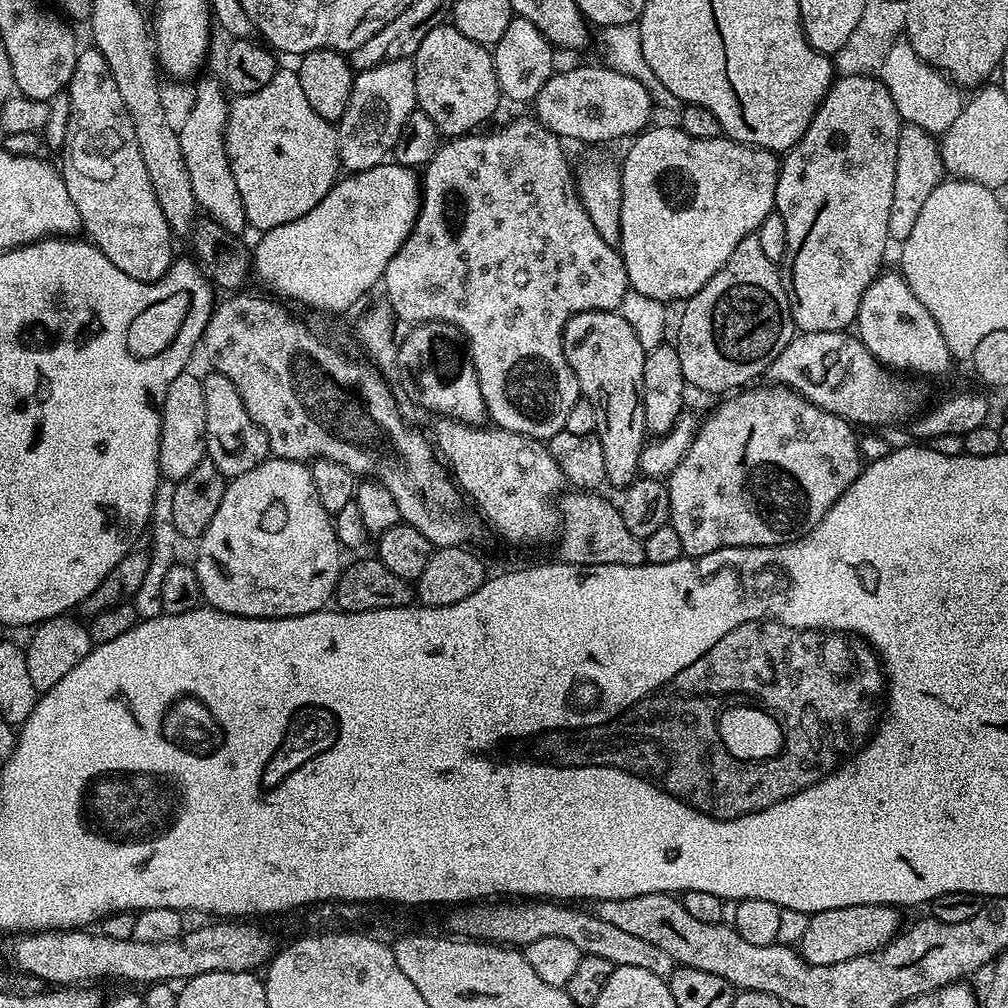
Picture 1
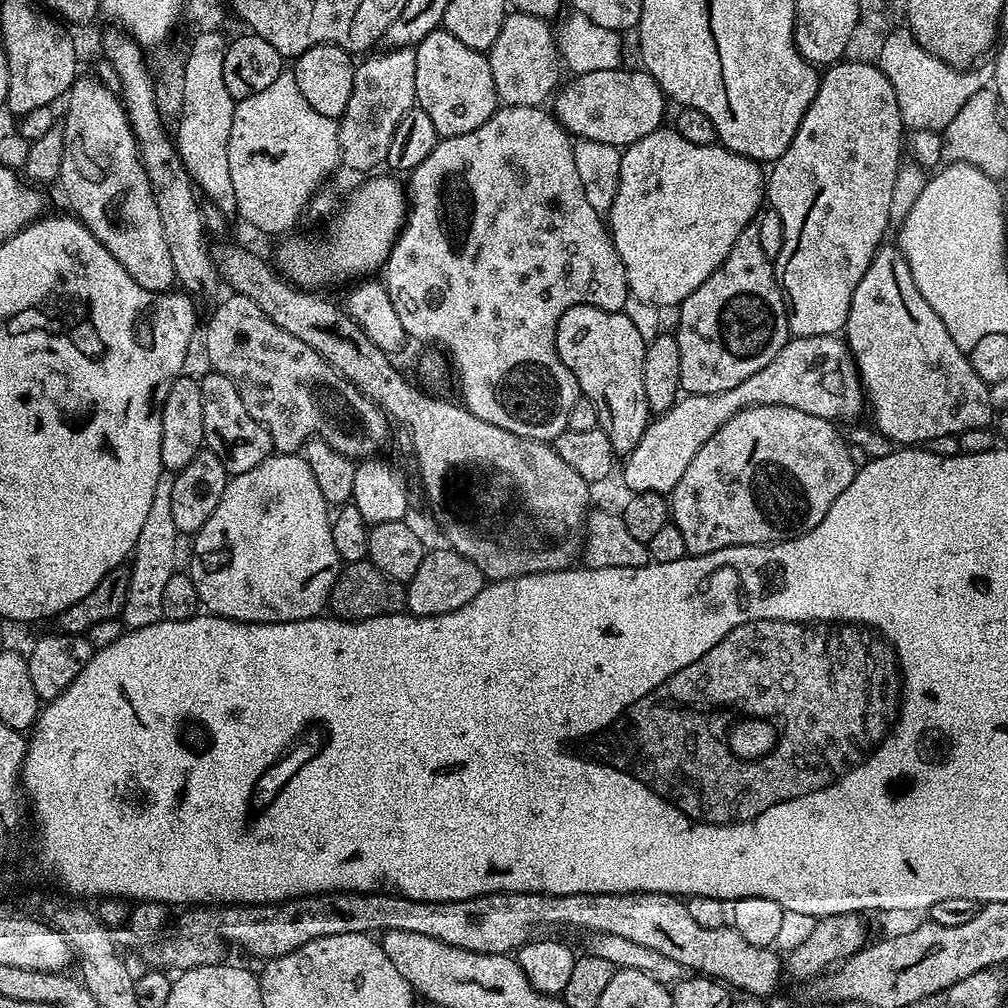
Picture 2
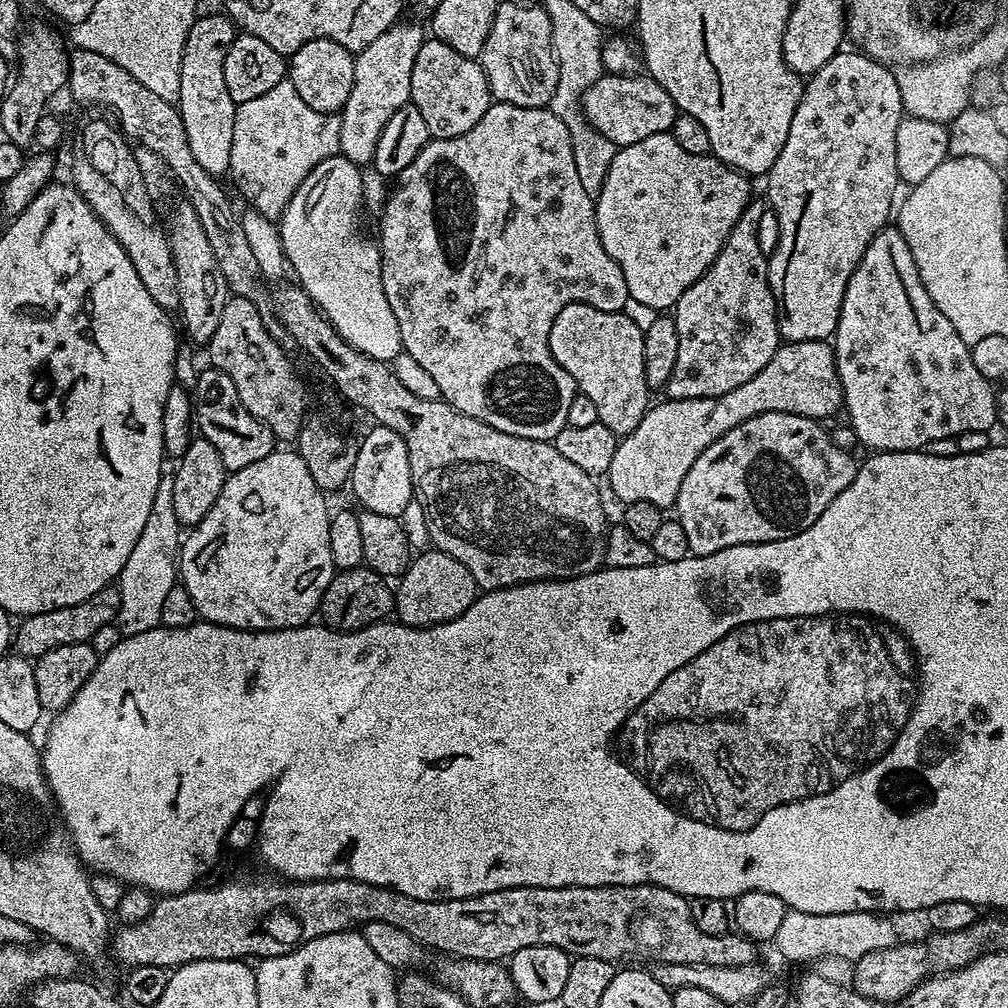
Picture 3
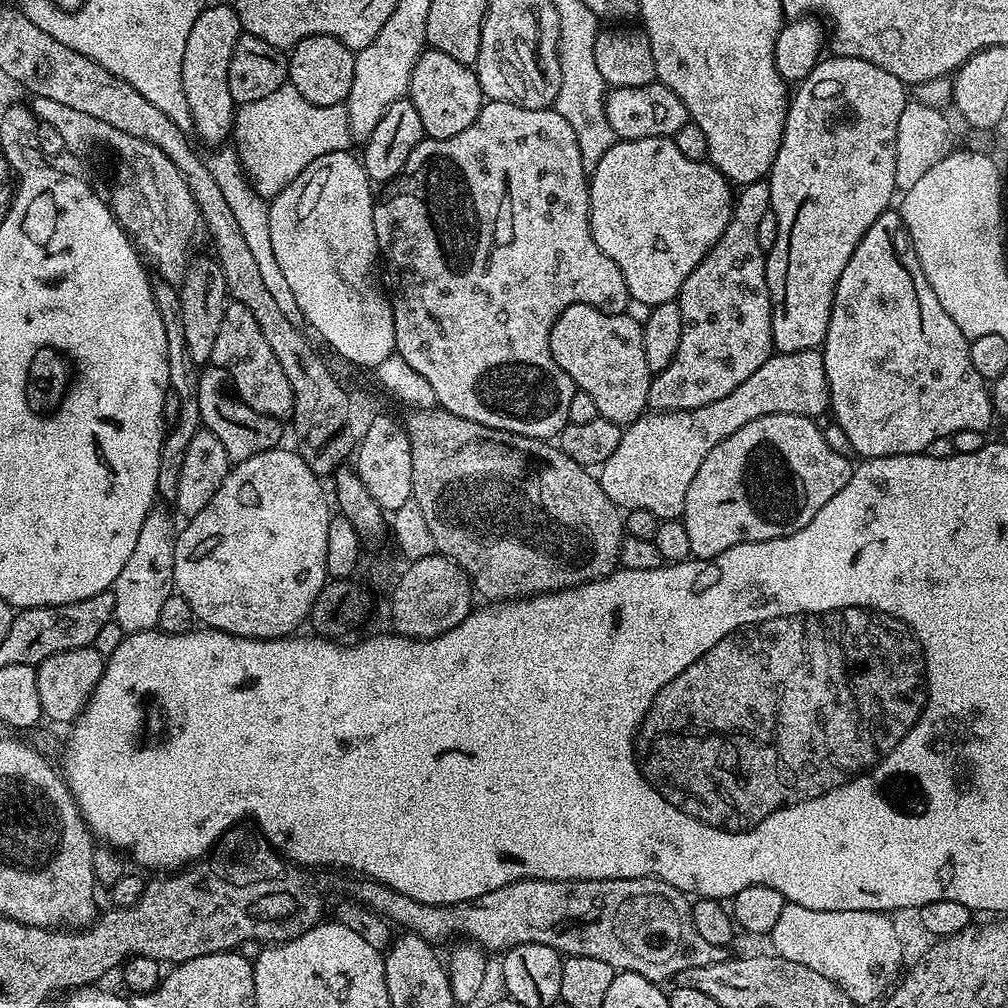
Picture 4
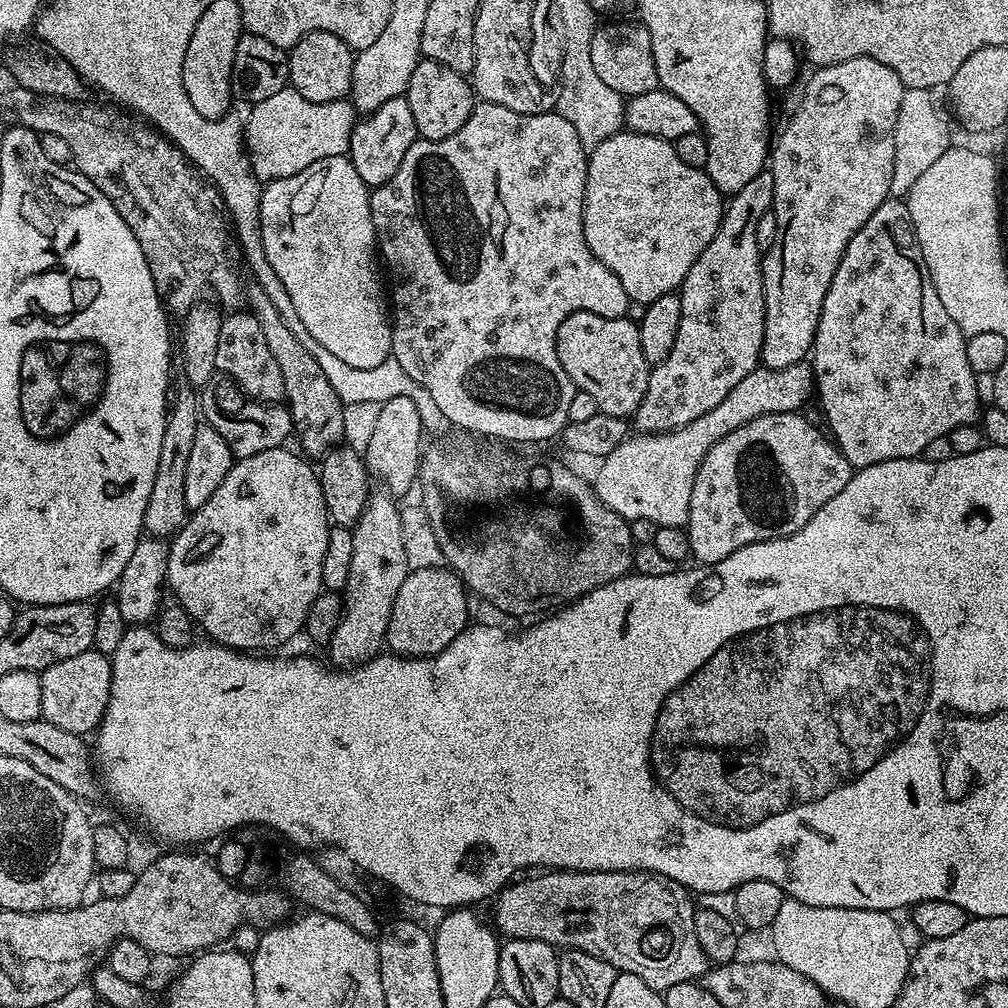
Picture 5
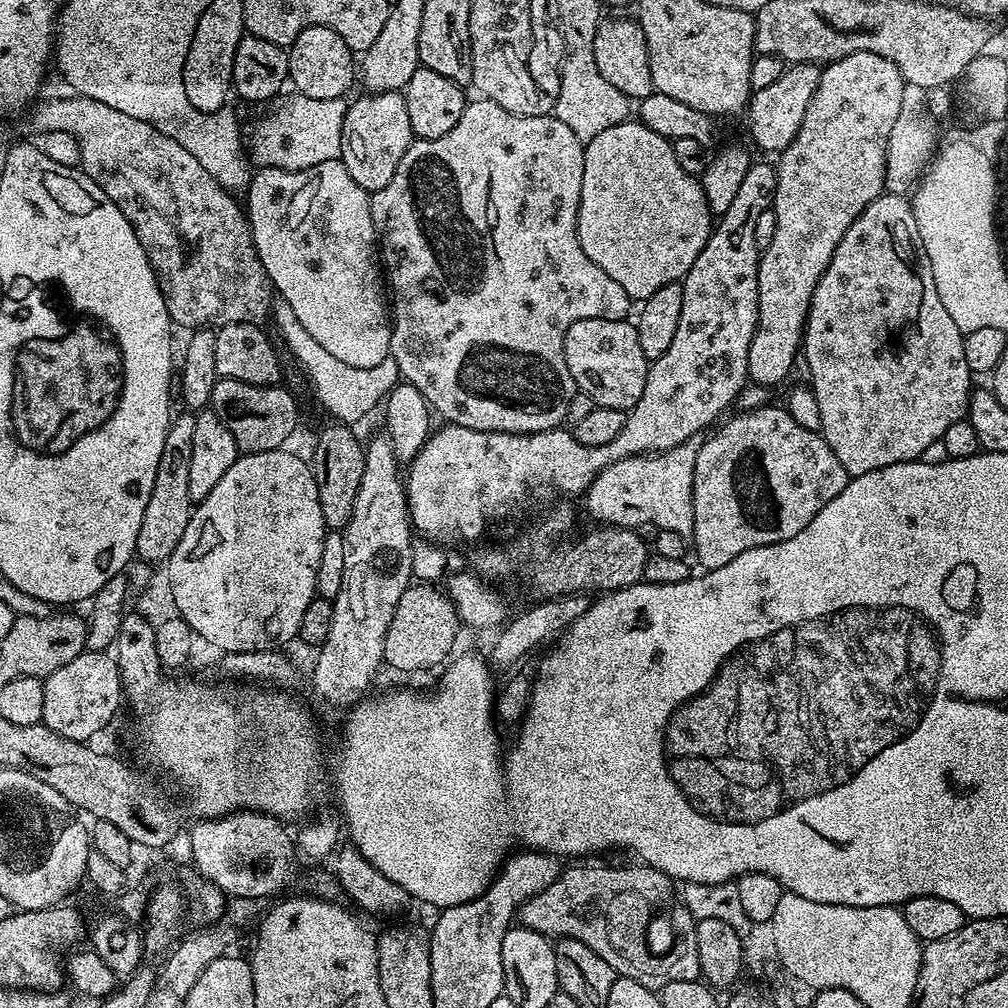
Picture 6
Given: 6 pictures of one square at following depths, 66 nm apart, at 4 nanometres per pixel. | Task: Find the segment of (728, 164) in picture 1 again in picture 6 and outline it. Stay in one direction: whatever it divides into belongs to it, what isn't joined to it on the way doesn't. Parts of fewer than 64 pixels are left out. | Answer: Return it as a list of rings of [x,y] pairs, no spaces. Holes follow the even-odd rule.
[[[625,122],[602,130],[602,134],[585,143],[578,238],[586,258],[602,266],[633,301],[643,302],[650,294],[662,290],[662,286],[683,281],[690,266],[694,266],[694,258],[702,254],[713,227],[714,217],[706,202],[703,183],[678,166],[671,140],[639,122]]]

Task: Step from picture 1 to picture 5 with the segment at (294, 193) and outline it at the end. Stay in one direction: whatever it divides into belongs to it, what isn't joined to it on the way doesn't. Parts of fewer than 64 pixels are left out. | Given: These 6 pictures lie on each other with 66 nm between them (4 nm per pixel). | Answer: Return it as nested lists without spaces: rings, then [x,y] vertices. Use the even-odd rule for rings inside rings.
[[[286,87],[278,90],[271,98],[262,98],[251,105],[248,120],[243,121],[244,147],[248,161],[254,174],[261,182],[290,178],[290,174],[298,174],[306,170],[306,166],[314,166],[322,158],[345,155],[350,146],[350,134],[356,125],[358,113],[352,107],[351,99],[335,100],[334,102],[310,102],[310,98],[302,98],[298,90]]]

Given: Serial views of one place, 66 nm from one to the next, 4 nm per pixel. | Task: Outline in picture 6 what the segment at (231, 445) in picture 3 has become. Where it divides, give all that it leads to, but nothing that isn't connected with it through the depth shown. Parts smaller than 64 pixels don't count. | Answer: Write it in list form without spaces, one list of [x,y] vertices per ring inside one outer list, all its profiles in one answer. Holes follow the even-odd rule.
[[[217,379],[212,391],[210,410],[222,418],[226,430],[234,434],[234,442],[241,453],[275,452],[283,449],[296,428],[296,419],[300,412],[296,409],[296,400],[284,389],[284,386],[263,388],[250,386],[237,380]]]

